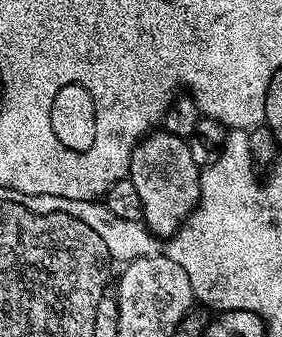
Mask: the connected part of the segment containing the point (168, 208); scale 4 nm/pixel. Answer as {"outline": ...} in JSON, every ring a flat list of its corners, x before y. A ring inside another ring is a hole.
{"outline":[[151,131,138,142,130,156,128,180,136,186,142,204,142,221,159,239,174,236,198,206,200,166,192,159,190,141,165,131]]}

